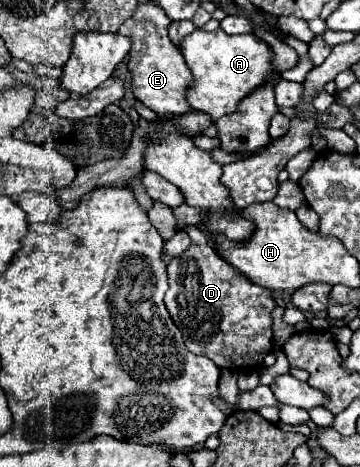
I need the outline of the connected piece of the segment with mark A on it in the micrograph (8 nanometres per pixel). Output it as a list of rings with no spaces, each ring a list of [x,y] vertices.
[[[197,28],[181,42],[181,54],[195,78],[187,92],[187,100],[195,110],[205,112],[213,122],[221,116],[237,112],[239,102],[245,96],[279,74],[273,66],[273,50],[255,34],[229,36],[223,30],[205,32]]]

